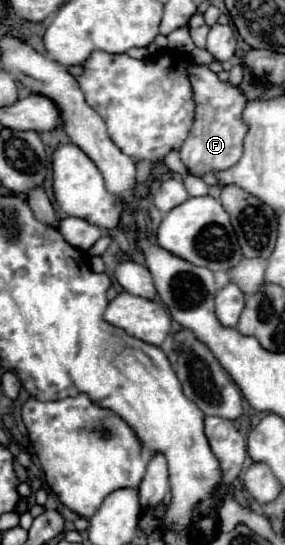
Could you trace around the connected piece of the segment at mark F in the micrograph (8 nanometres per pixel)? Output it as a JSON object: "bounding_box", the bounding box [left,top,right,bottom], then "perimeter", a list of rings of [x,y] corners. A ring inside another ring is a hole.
{"bounding_box":[181,64,247,174],"perimeter":[[[193,64],[187,74],[193,86],[195,116],[189,136],[181,146],[181,160],[195,174],[225,170],[241,158],[241,142],[247,132],[247,124],[241,120],[241,112],[247,104],[247,98],[239,92],[237,86],[221,82],[217,74],[203,64]]]}

